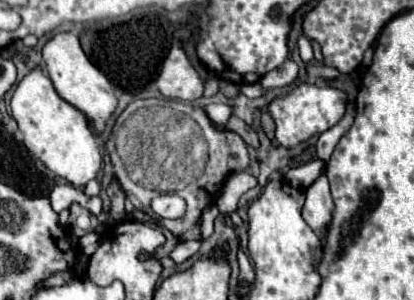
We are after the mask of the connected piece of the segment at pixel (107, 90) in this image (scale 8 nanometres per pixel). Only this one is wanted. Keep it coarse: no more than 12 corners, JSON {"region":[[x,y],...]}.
{"region":[[58,32],[42,56],[56,92],[94,132],[116,110],[112,82]]}

